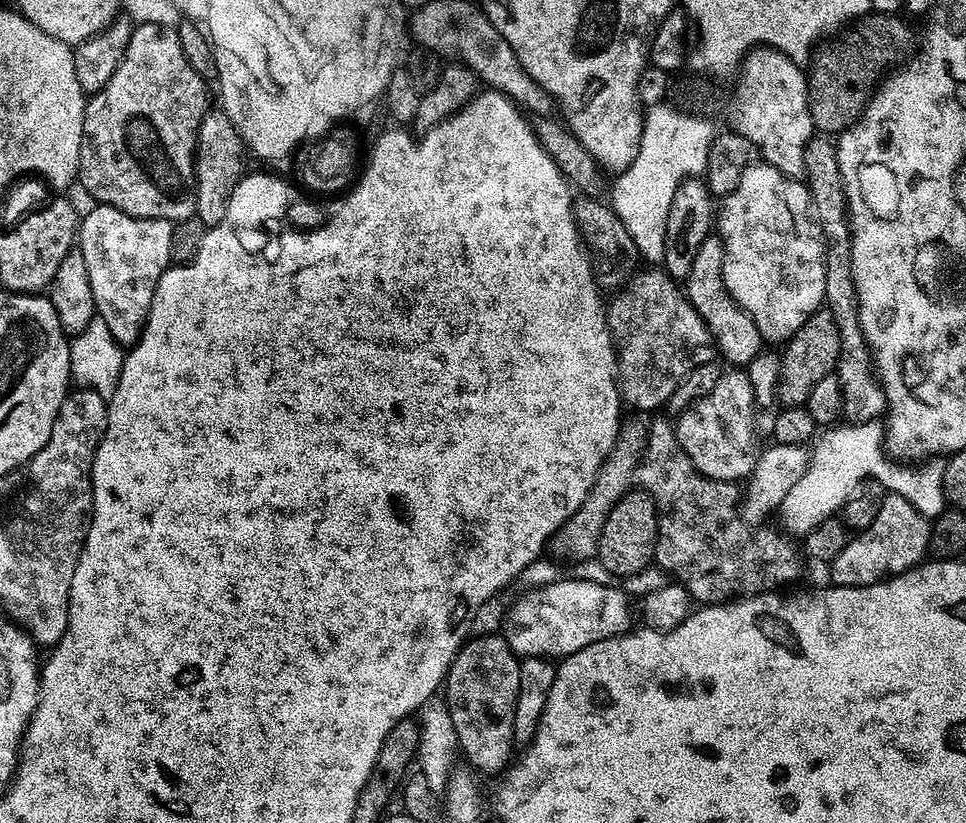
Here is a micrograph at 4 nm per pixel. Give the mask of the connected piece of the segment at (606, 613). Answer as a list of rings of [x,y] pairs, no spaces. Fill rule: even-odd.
[[[577,578],[559,579],[557,582],[537,587],[533,593],[524,597],[513,609],[509,609],[503,622],[502,635],[517,657],[547,656],[549,658],[566,658],[591,644],[600,644],[615,636],[625,635],[628,628],[629,597],[619,587],[594,584]]]

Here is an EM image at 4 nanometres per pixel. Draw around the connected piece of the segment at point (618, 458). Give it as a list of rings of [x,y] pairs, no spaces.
[[[628,420],[619,425],[620,434],[616,439],[610,454],[602,462],[602,466],[596,475],[594,486],[590,494],[586,494],[586,502],[578,511],[560,527],[559,532],[554,537],[554,548],[564,556],[569,556],[572,562],[591,560],[596,556],[596,547],[600,537],[602,526],[610,510],[616,503],[627,494],[633,491],[636,479],[636,467],[640,461],[640,456],[644,453],[644,439],[648,436],[648,429],[645,421]]]

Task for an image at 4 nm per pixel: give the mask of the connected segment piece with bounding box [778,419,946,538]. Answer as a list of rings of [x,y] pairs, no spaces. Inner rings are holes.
[[[879,419],[848,422],[843,426],[829,427],[825,432],[828,433],[826,433],[824,437],[821,435],[819,439],[815,441],[814,447],[811,449],[806,474],[802,474],[802,478],[798,478],[798,483],[790,489],[790,494],[786,494],[786,498],[780,503],[778,509],[779,515],[784,515],[784,524],[789,528],[787,531],[791,533],[793,537],[803,538],[810,530],[814,530],[814,526],[818,526],[818,522],[826,522],[828,516],[837,515],[840,509],[838,509],[836,504],[839,504],[839,506],[843,508],[844,506],[841,504],[840,500],[844,501],[844,503],[848,500],[844,496],[844,492],[849,492],[851,496],[856,495],[858,490],[852,487],[852,480],[856,480],[856,476],[860,476],[860,472],[867,472],[875,483],[881,484],[885,493],[906,498],[906,502],[910,502],[910,506],[914,506],[914,510],[918,510],[926,518],[935,518],[939,516],[941,512],[945,511],[945,461],[943,459],[928,458],[923,462],[917,463],[920,464],[917,468],[911,468],[911,466],[908,465],[911,463],[897,462],[895,459],[889,458],[886,455],[886,428]],[[836,468],[844,468],[844,472],[840,472],[840,476],[836,476]]]

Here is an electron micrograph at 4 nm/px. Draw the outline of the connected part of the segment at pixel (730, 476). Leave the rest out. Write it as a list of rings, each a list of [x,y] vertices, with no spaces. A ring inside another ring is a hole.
[[[728,370],[718,378],[718,386],[698,402],[694,402],[675,417],[676,437],[686,450],[690,462],[703,476],[715,480],[743,481],[752,475],[758,447],[754,423],[754,390],[750,390],[747,371]],[[732,371],[732,372],[728,372]]]

